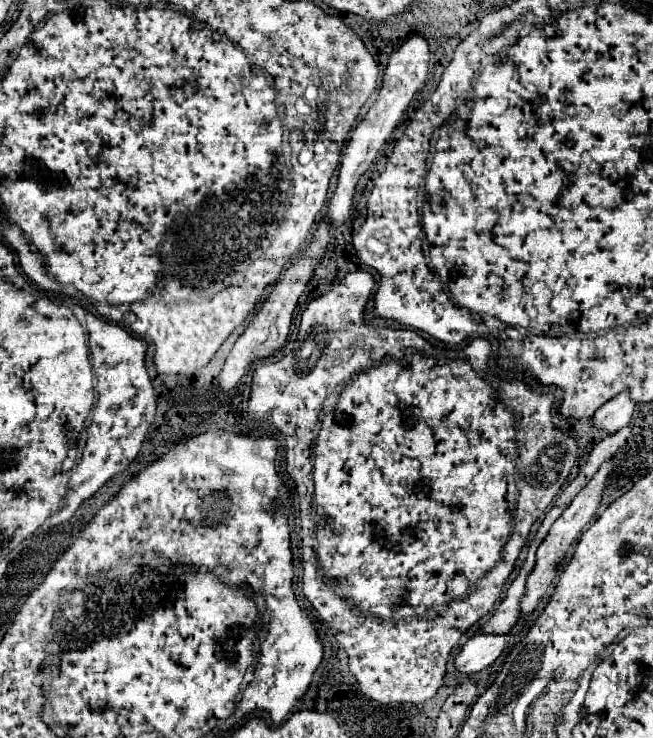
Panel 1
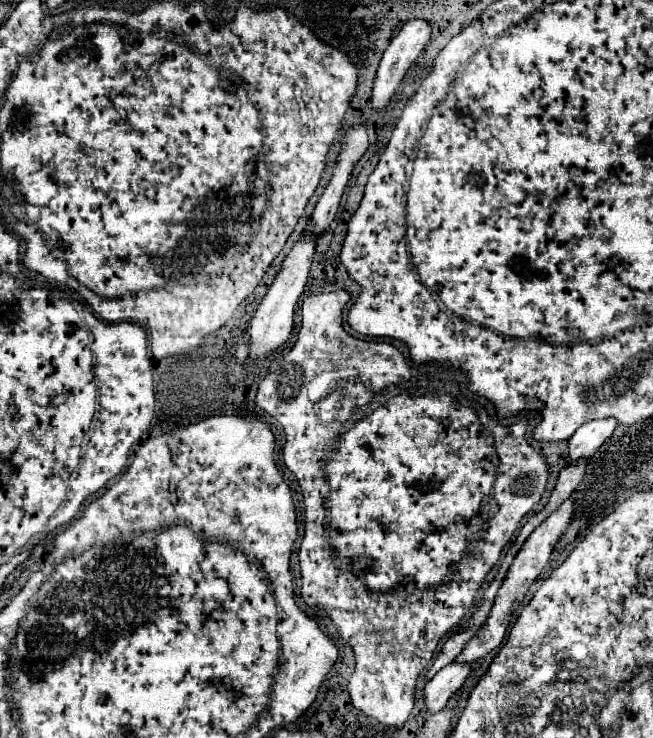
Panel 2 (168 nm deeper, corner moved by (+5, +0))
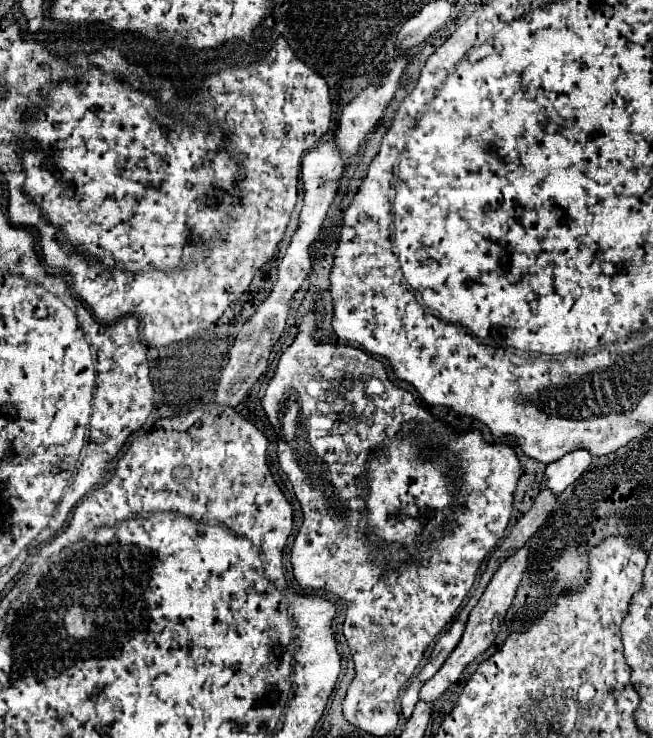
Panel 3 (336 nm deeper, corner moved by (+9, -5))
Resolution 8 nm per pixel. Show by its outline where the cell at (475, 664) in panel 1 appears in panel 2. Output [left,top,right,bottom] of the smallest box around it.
[426,664,470,714]

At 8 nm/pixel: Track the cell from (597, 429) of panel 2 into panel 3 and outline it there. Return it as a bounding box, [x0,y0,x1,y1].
[542,449,592,495]

